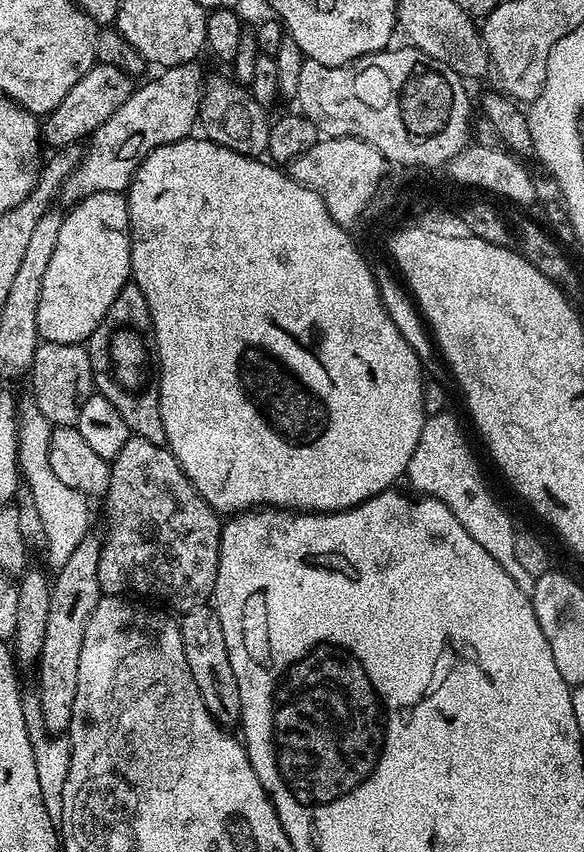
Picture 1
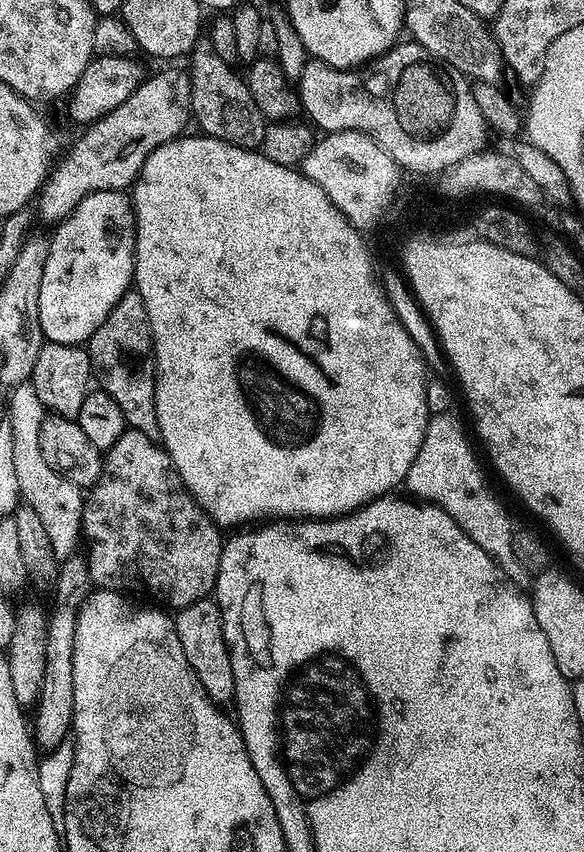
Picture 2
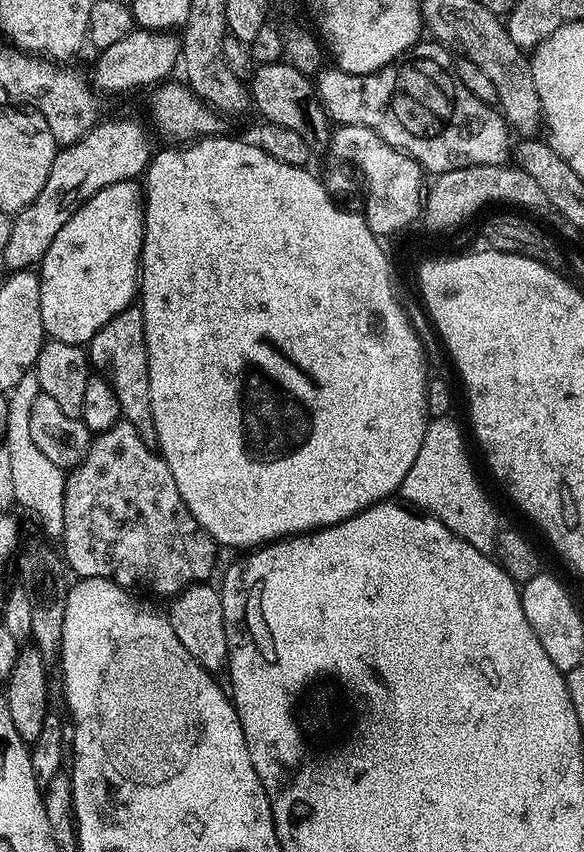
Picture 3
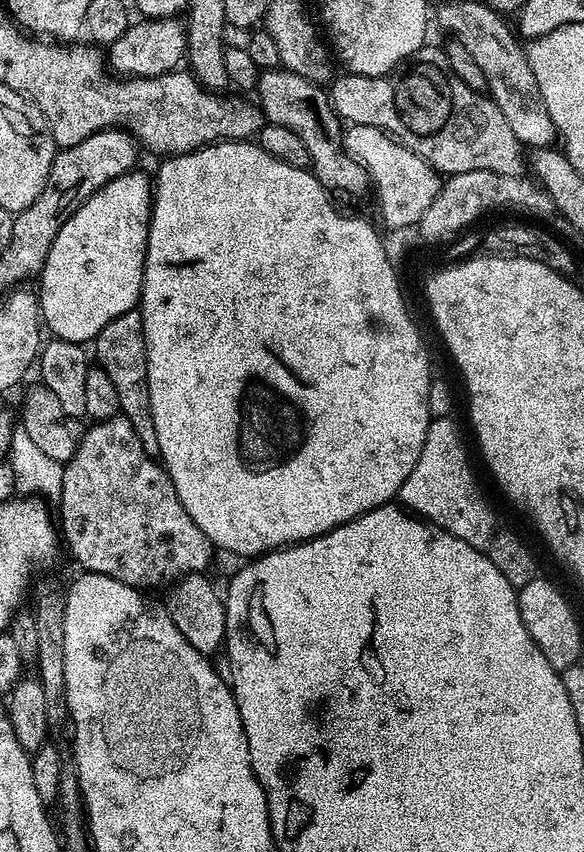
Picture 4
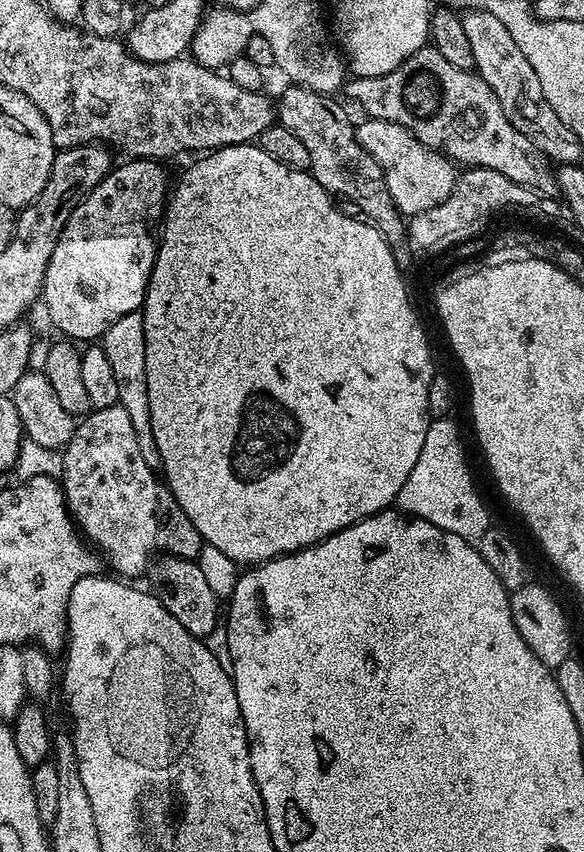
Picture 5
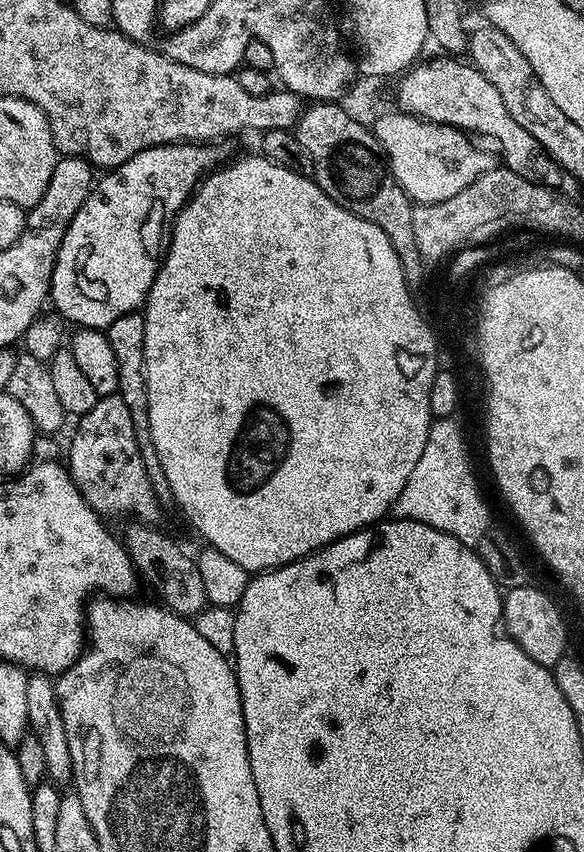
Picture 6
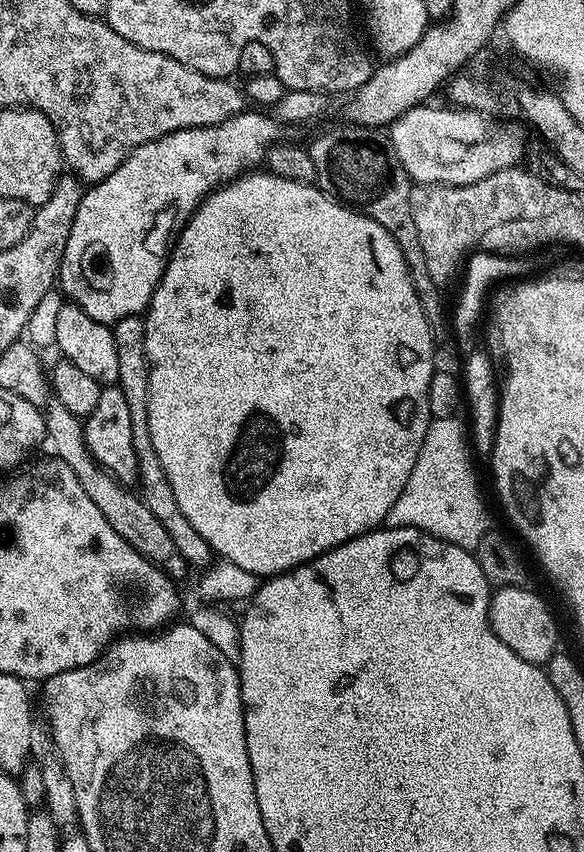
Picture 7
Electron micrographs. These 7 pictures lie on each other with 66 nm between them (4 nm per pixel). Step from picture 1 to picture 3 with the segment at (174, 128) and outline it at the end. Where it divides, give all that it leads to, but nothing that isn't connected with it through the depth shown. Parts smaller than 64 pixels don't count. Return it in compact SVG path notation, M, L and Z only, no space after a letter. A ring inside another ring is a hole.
M104 120L92 125L78 142L61 147L50 166L50 178L46 186L38 190L38 198L30 202L21 212L15 213L10 230L10 242L2 260L12 270L28 270L39 265L44 259L50 242L70 222L70 218L98 190L123 180L136 180L147 169L150 163L148 136L136 120Z

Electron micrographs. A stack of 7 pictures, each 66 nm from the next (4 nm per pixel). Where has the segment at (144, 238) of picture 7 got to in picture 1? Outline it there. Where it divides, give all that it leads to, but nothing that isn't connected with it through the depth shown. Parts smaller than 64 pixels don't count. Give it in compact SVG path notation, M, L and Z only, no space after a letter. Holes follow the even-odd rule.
M103 192L102 194L90 194L84 200L78 200L75 204L67 209L62 230L58 230L58 242L54 246L54 254L50 258L50 266L46 266L46 278L42 278L42 294L38 298L38 334L41 341L49 340L50 342L62 342L63 344L84 344L89 336L94 334L94 330L102 322L106 310L118 298L120 291L124 289L125 284L129 283L130 273L132 270L132 234L128 223L128 201L119 192Z

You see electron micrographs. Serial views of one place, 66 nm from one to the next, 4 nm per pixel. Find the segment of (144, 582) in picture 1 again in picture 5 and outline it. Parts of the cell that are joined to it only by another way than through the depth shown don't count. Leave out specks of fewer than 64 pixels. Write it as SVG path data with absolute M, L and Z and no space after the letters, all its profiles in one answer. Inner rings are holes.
M122 405L93 408L77 423L62 453L64 468L59 479L68 510L83 539L99 553L107 567L109 564L113 568L111 571L117 577L143 577L157 554L181 556L183 560L196 560L199 557L202 541L194 522L186 518L182 506L178 506L174 494L158 475L157 469L146 466L146 458L142 458L142 450L138 450L138 434L134 434L130 414L126 414Z

